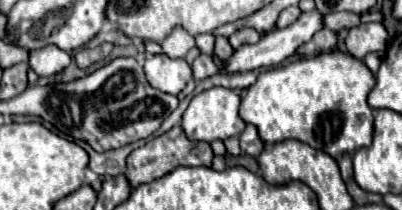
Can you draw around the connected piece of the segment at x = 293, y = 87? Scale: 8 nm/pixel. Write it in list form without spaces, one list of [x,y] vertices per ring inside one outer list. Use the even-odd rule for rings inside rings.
[[[332,50],[332,52],[318,54],[314,58],[294,60],[286,66],[278,66],[274,70],[260,74],[258,80],[242,92],[240,116],[244,122],[254,124],[258,128],[260,138],[264,142],[274,144],[274,142],[294,138],[294,140],[310,144],[316,150],[324,150],[332,158],[338,158],[344,152],[354,154],[358,148],[372,144],[374,114],[366,98],[370,90],[374,88],[374,84],[376,84],[376,78],[362,60],[356,60],[354,56],[348,56],[346,52],[340,52],[340,50]]]

